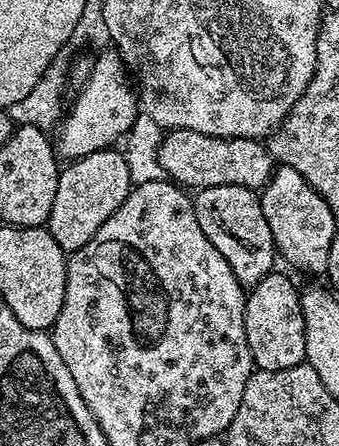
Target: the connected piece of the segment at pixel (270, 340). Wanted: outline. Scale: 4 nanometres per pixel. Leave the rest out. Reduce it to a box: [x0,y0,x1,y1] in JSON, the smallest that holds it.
[245,271,306,371]

